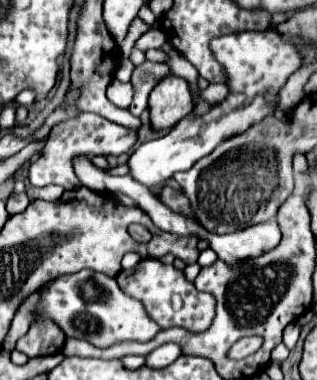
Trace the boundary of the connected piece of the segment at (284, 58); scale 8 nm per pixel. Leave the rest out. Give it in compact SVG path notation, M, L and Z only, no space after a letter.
M243 31L211 41L215 59L227 71L227 87L231 95L215 105L199 119L181 119L165 137L143 143L129 157L129 175L145 187L161 187L175 171L191 169L201 157L209 155L219 143L235 133L243 133L249 125L261 121L273 111L275 93L285 85L287 77L301 67L301 55L293 41L285 41L275 31Z

